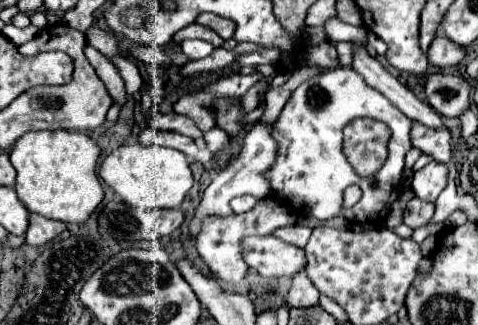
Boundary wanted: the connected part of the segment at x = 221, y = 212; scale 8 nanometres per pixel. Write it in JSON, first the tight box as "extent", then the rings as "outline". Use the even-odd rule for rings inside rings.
{"extent":[188,123,274,243],"outline":[[[256,123],[256,127],[246,135],[244,147],[238,153],[238,157],[222,173],[214,175],[212,183],[204,191],[202,201],[196,207],[194,219],[190,221],[188,239],[192,243],[196,243],[198,231],[202,229],[202,223],[204,223],[206,217],[212,217],[212,215],[216,215],[216,217],[232,217],[234,211],[230,211],[230,207],[228,207],[230,199],[234,199],[238,195],[244,195],[244,193],[252,193],[256,197],[262,197],[262,193],[266,193],[266,189],[268,189],[268,183],[264,179],[264,171],[266,171],[266,167],[270,167],[270,163],[274,163],[274,139],[270,137],[270,127],[264,125],[264,123]]]}

